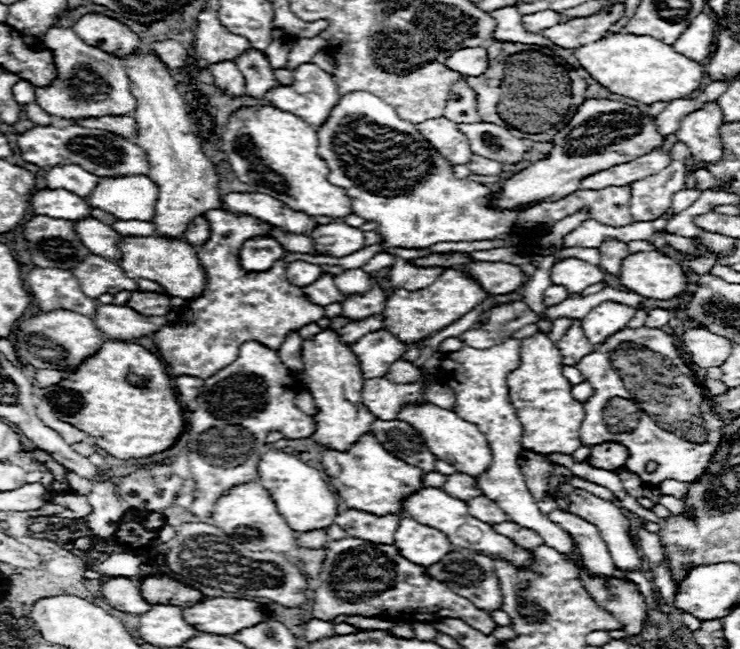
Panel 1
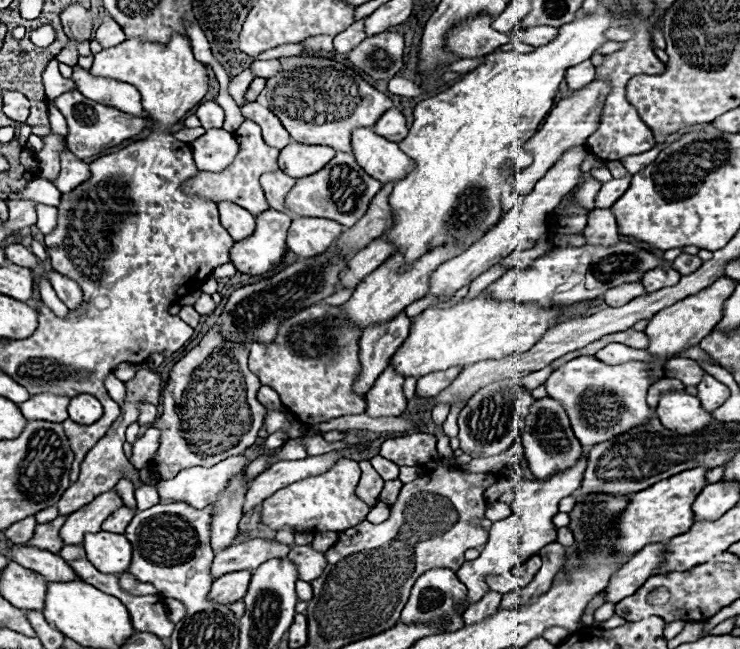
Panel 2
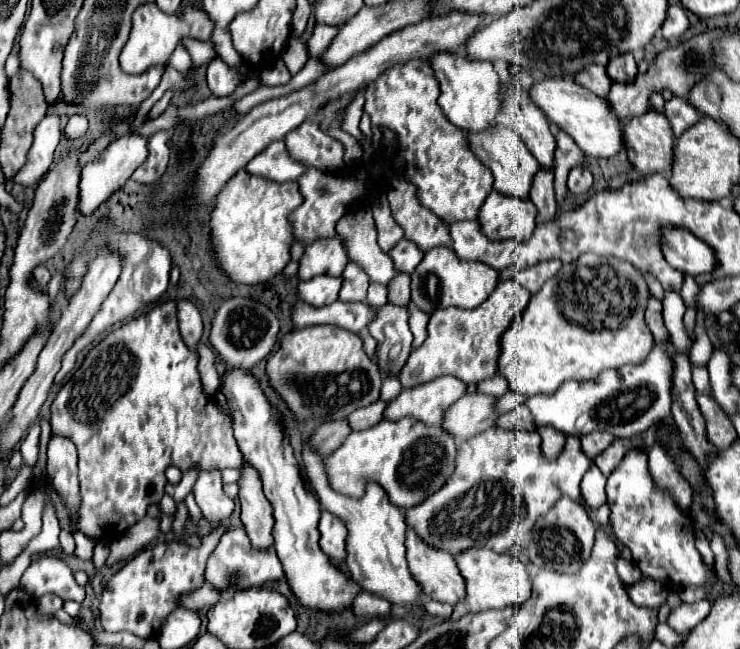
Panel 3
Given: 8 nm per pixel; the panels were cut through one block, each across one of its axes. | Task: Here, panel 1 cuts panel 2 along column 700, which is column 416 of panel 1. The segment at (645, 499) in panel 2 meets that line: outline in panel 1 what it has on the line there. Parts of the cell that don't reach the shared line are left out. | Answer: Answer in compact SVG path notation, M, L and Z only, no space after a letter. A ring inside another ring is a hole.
M372 432L362 434L360 440L350 446L348 452L324 448L320 452L320 458L326 474L332 476L332 484L336 486L338 494L342 496L348 508L374 512L376 516L402 514L402 506L400 506L402 496L408 496L410 492L416 492L418 488L422 488L420 484L422 470L386 452L386 448L382 448L382 444L376 440Z

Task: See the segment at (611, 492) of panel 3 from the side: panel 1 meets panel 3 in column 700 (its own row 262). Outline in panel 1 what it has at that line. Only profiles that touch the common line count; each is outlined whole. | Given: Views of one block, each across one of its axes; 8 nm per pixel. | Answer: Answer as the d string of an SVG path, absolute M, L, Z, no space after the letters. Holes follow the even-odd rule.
M568 258L562 262L556 262L550 272L550 280L556 286L564 286L570 294L580 294L592 284L598 284L604 280L604 270L592 264L586 264L576 258Z

